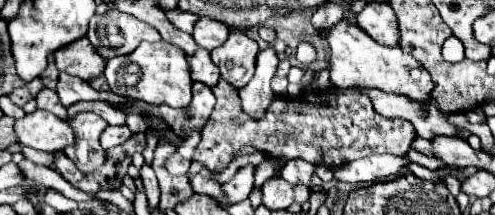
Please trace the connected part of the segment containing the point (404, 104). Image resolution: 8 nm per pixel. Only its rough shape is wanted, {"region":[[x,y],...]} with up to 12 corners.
{"region":[[345,88],[371,98],[385,118],[409,120],[417,136],[455,136],[457,128],[431,104],[403,94]]}

